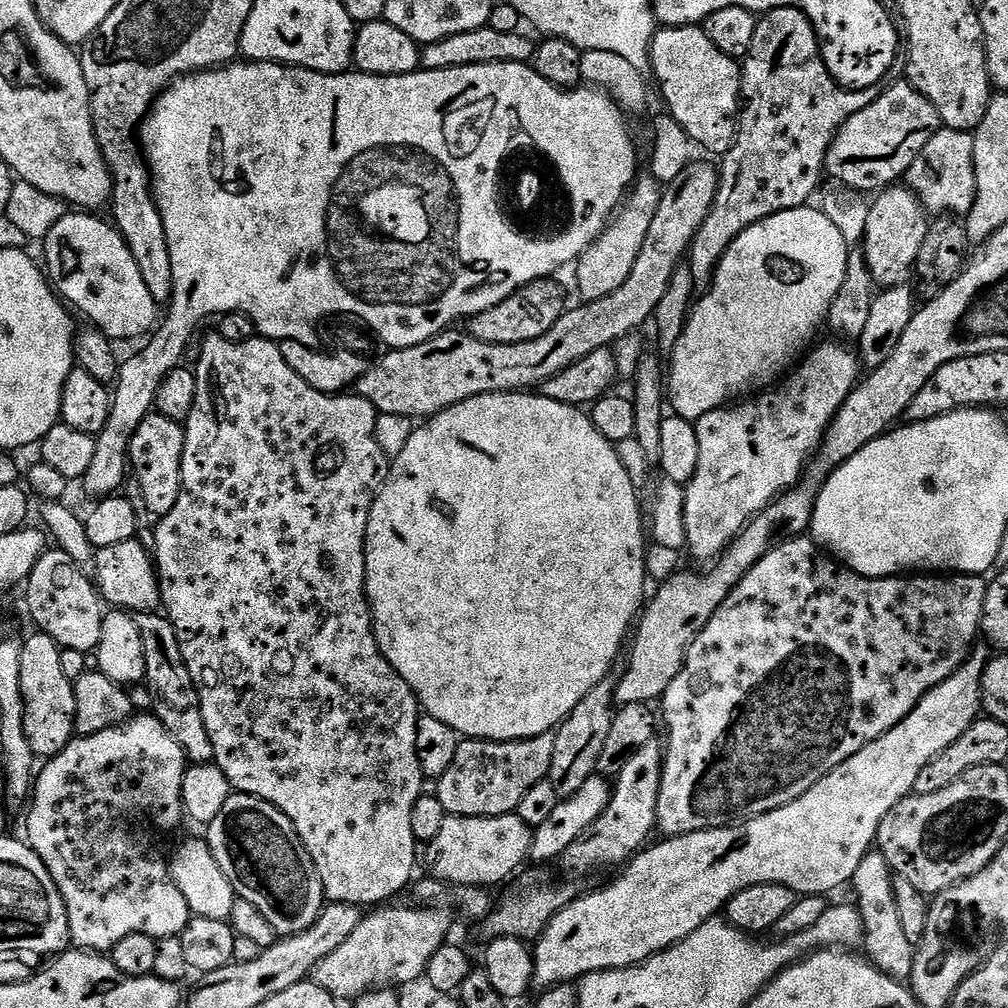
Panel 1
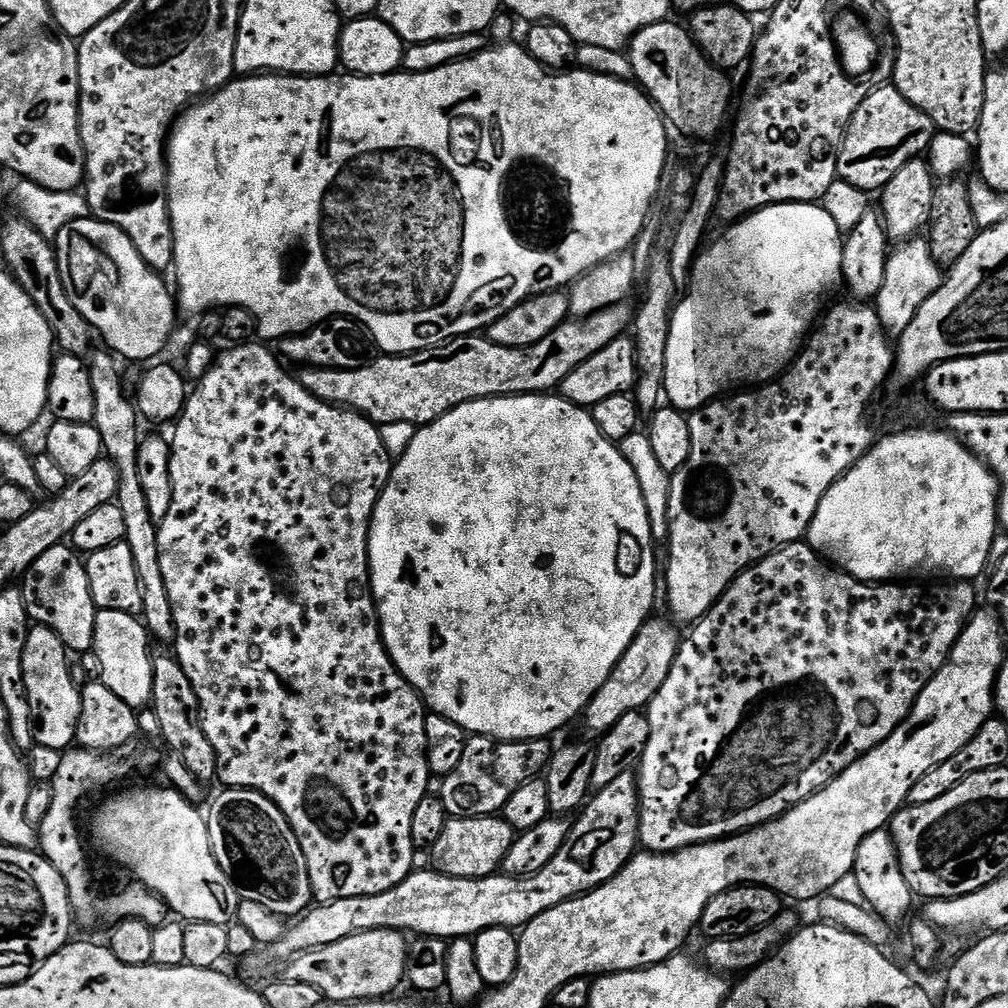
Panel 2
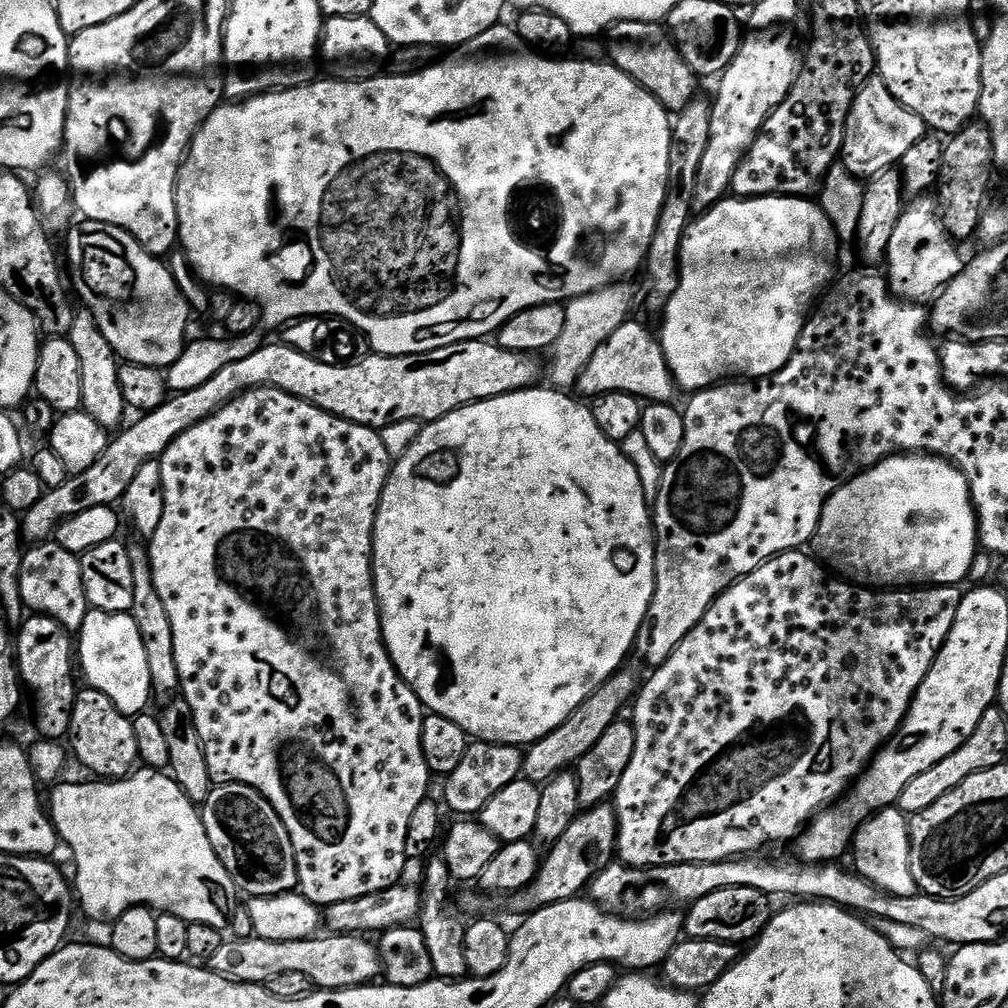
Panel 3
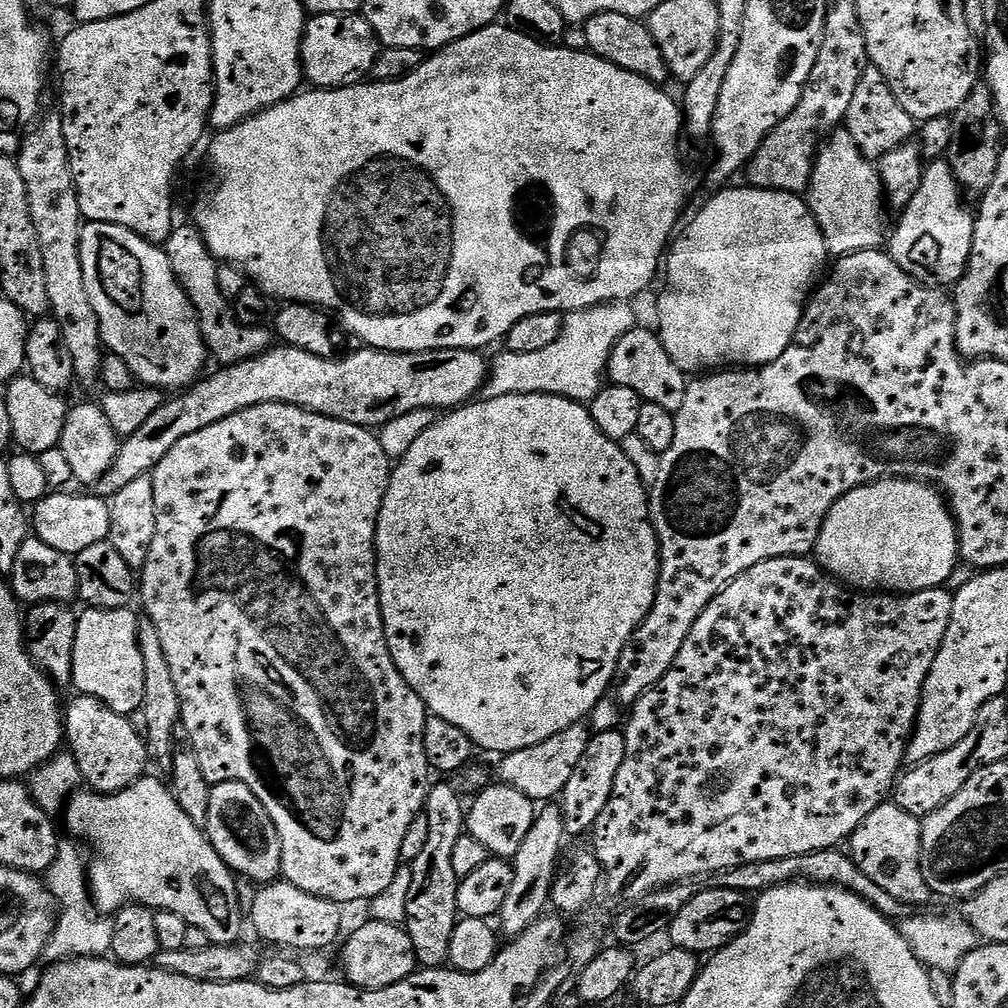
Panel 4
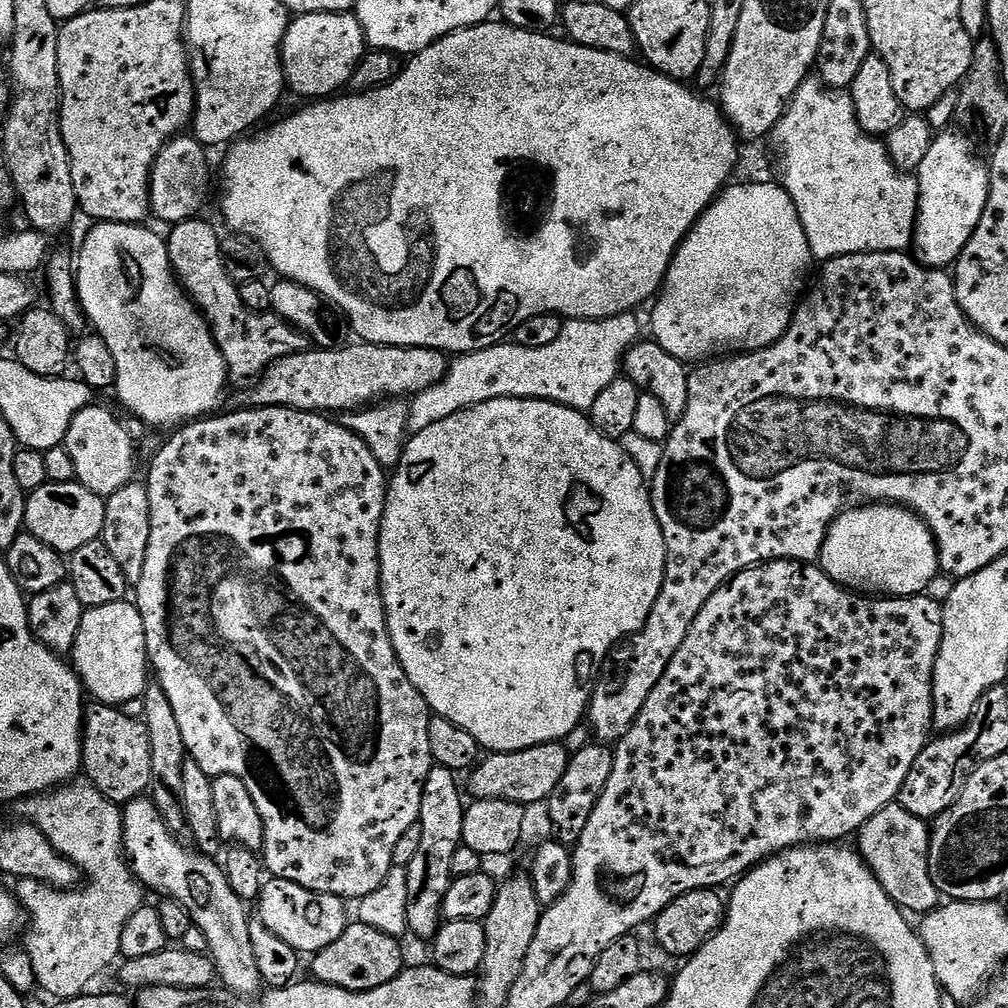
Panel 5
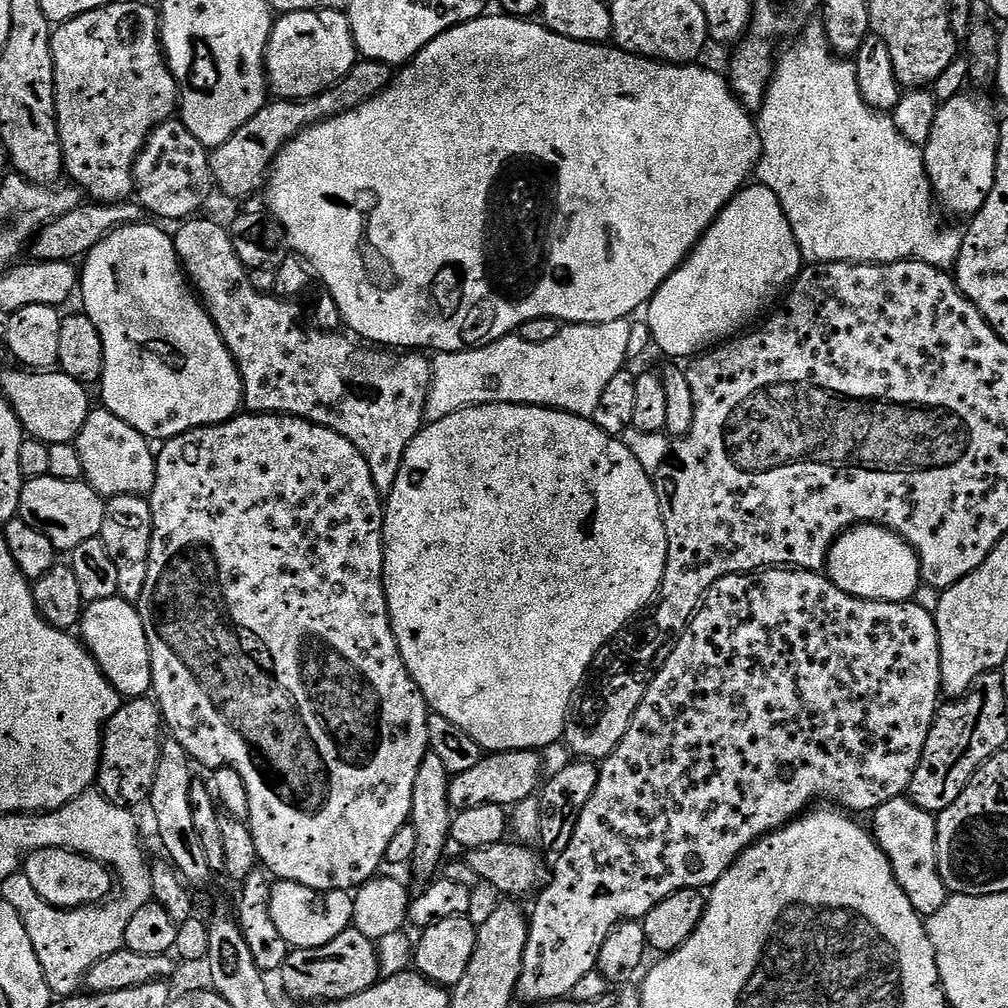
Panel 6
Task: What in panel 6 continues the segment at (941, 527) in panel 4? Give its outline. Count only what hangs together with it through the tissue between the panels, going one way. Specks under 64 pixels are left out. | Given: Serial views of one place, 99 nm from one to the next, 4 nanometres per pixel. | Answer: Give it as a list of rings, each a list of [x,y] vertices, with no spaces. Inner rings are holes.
[[[857,524],[843,532],[828,551],[826,575],[838,590],[863,600],[903,604],[922,588],[916,551],[897,532],[879,524]]]

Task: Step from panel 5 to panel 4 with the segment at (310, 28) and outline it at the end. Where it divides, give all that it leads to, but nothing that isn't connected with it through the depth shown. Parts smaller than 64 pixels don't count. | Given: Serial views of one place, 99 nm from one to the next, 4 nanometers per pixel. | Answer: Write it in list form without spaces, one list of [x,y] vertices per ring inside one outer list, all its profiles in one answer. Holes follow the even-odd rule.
[[[313,15],[304,25],[304,41],[300,47],[302,76],[313,89],[351,88],[371,73],[382,45],[370,22],[363,15]]]

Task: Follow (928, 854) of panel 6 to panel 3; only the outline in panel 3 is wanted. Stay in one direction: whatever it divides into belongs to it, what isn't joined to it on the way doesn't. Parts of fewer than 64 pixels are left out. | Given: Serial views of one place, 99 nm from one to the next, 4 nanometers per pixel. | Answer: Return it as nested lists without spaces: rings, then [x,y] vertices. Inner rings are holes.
[[[899,807],[881,808],[879,812],[868,817],[854,837],[854,852],[856,848],[855,871],[878,886],[884,892],[889,892],[898,898],[910,898],[917,895],[918,889],[914,882],[914,870],[910,870],[910,830],[909,817],[900,811]]]

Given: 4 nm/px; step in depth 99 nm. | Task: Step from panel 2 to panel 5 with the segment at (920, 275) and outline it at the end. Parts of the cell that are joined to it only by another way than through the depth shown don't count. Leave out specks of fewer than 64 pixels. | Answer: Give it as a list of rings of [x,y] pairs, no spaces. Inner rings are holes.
[[[944,130],[933,135],[930,150],[926,150],[922,166],[914,173],[920,197],[911,251],[923,267],[944,270],[955,265],[978,222],[982,222],[982,210],[986,210],[990,190],[990,168],[985,157],[983,160],[972,153],[971,143],[973,141],[959,130]]]

